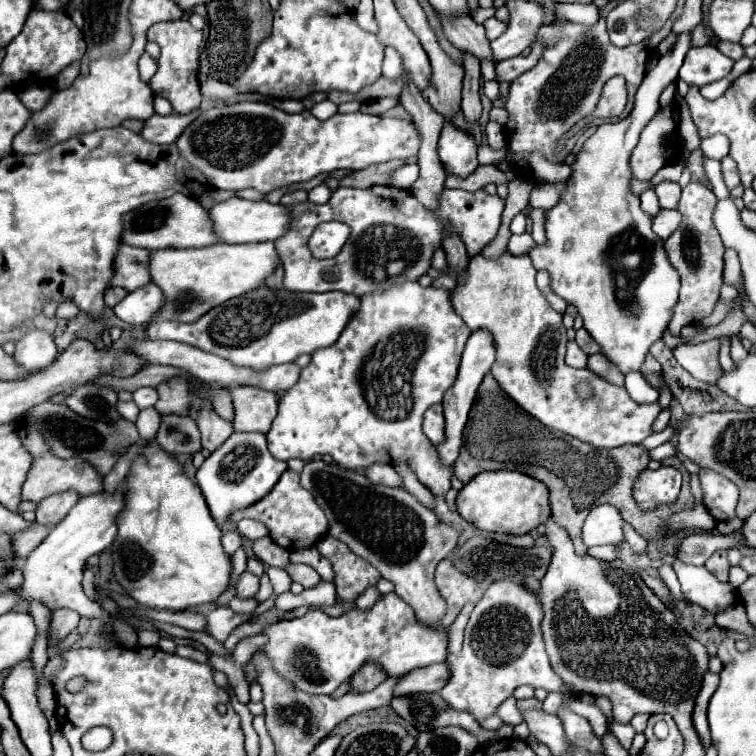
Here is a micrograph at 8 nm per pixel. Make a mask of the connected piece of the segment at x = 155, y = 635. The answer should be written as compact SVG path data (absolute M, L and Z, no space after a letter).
M139 630L139 646L157 646L161 634L157 630Z

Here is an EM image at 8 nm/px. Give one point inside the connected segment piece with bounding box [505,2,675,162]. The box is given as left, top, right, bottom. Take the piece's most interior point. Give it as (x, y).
(565, 85)

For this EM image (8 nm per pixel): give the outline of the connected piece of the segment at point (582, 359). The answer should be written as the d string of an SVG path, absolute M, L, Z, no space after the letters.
M569 342L567 344L567 364L573 366L573 368L585 368L587 366L587 354L575 344L575 342Z

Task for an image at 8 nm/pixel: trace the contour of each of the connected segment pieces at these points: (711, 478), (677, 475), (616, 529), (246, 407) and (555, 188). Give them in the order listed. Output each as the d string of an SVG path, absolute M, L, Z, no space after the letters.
M707 468L699 470L699 478L701 478L703 494L705 494L703 502L705 502L707 510L711 512L711 516L717 522L733 520L737 516L735 506L739 500L737 484L727 480L723 474L717 474L717 472L707 470Z
M671 466L659 470L645 470L633 484L633 498L645 512L655 510L653 504L669 504L679 498L681 472Z
M603 504L593 508L583 524L585 546L591 548L591 546L605 546L605 544L615 544L615 546L623 544L625 542L623 524L625 520L621 518L621 512L615 506Z
M235 386L231 398L235 410L233 428L237 432L269 432L277 416L277 394L253 386Z
M563 182L558 184L540 183L535 185L530 195L529 204L534 208L548 210L558 203L565 186Z

